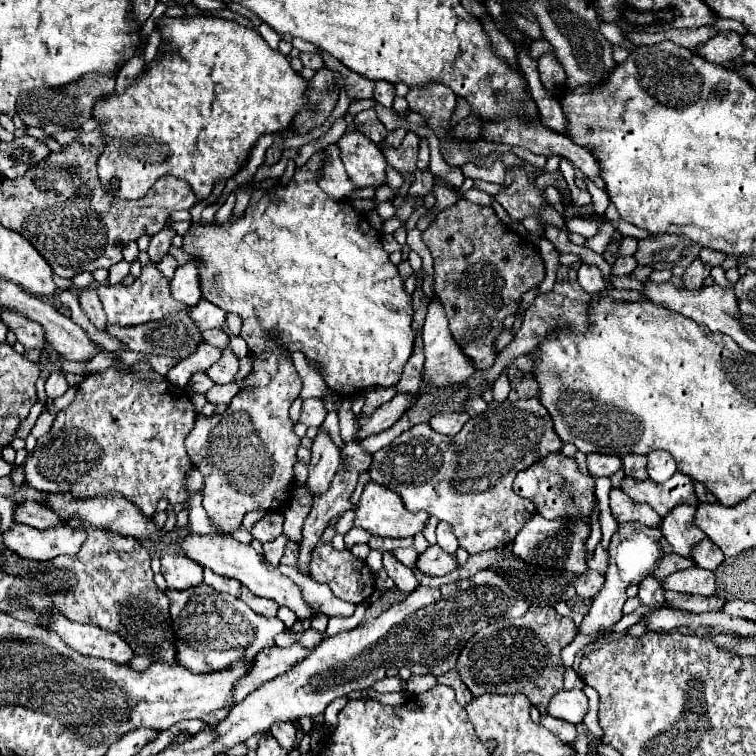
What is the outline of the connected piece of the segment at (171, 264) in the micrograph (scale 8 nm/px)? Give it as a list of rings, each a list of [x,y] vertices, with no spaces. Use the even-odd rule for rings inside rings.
[[[164,257],[156,267],[160,269],[160,273],[162,273],[166,279],[172,279],[172,277],[174,277],[174,271],[176,271],[176,267],[178,267],[178,263],[176,263],[174,257]]]

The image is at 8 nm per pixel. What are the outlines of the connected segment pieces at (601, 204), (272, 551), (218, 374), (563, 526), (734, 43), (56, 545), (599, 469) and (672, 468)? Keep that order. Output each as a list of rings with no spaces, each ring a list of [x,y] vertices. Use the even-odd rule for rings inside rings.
[[[586,179],[586,185],[588,185],[588,191],[590,191],[590,195],[592,195],[592,205],[594,205],[594,211],[596,211],[596,215],[600,215],[600,217],[604,217],[604,213],[606,213],[606,207],[610,205],[610,199],[608,199],[608,195],[606,195],[606,191],[602,191],[602,189],[598,189],[590,179]]]
[[[280,535],[276,541],[268,541],[268,543],[264,543],[264,557],[266,557],[266,561],[270,563],[270,565],[278,565],[280,563],[280,557],[282,557],[282,553],[284,553],[284,545],[286,545],[286,537],[284,535]]]
[[[230,349],[224,351],[224,355],[212,365],[206,369],[206,375],[214,381],[214,383],[232,383],[234,377],[236,377],[236,371],[238,371],[238,357],[232,355]]]
[[[534,515],[528,525],[524,525],[522,533],[514,539],[514,555],[522,561],[542,567],[542,569],[564,569],[572,573],[584,573],[586,567],[586,541],[590,537],[590,527],[584,523],[584,517],[576,515],[570,521],[562,517],[544,519],[542,515]]]
[[[720,31],[714,37],[710,37],[706,43],[700,43],[696,47],[696,53],[710,63],[726,65],[744,53],[742,37],[734,31]]]
[[[14,523],[4,535],[2,541],[14,553],[20,553],[24,559],[50,561],[58,555],[74,555],[80,551],[86,539],[84,529],[70,527],[68,523],[54,525],[48,529],[34,529],[30,525]]]
[[[602,453],[588,455],[588,471],[592,477],[610,477],[620,467],[622,467],[622,461],[616,455],[602,455]]]
[[[652,451],[652,453],[648,453],[648,475],[650,475],[652,481],[664,483],[676,471],[678,471],[678,467],[676,467],[676,461],[674,461],[672,455],[668,455],[664,451]]]

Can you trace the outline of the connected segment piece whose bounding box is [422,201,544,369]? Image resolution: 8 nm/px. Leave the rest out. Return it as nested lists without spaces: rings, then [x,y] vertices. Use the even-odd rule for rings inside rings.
[[[470,201],[442,209],[422,239],[434,259],[432,291],[446,311],[452,337],[476,369],[488,369],[496,361],[494,339],[504,329],[504,317],[516,315],[522,295],[544,279],[536,245],[504,225],[492,207]]]

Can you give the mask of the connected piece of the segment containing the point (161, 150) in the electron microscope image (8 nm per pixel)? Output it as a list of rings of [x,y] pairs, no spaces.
[[[162,15],[156,21],[156,29],[168,43],[162,55],[144,67],[122,95],[112,93],[96,101],[92,109],[92,119],[98,121],[104,141],[98,173],[104,183],[120,179],[120,187],[112,193],[122,199],[140,199],[158,177],[174,175],[188,181],[196,199],[202,201],[212,193],[216,181],[230,179],[240,171],[250,149],[264,133],[280,133],[292,123],[296,109],[304,105],[304,85],[308,81],[290,67],[280,51],[270,49],[258,31],[246,29],[236,21],[216,15],[178,19]]]

